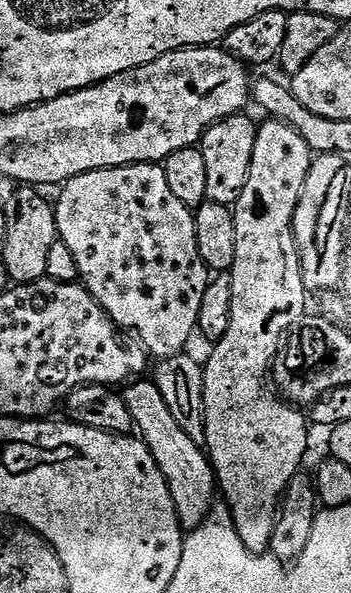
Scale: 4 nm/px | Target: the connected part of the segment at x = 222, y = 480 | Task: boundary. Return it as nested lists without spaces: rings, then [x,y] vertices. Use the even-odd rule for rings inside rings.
[[[272,119],[263,122],[265,123],[256,128],[250,177],[246,179],[241,197],[233,205],[236,257],[229,270],[233,289],[229,329],[225,329],[225,337],[218,339],[212,346],[215,348],[207,363],[202,364],[201,380],[203,435],[207,438],[205,450],[211,460],[211,467],[215,470],[215,481],[222,502],[231,511],[233,525],[241,541],[248,545],[270,544],[285,489],[291,478],[300,474],[302,467],[299,466],[307,455],[307,427],[309,428],[308,416],[304,412],[302,415],[298,406],[292,405],[274,390],[271,392],[263,380],[263,374],[272,370],[285,336],[300,322],[298,319],[307,307],[309,290],[302,281],[302,261],[295,241],[294,214],[304,183],[308,179],[313,153],[305,139],[292,126]]]

